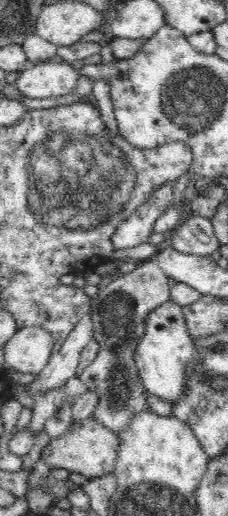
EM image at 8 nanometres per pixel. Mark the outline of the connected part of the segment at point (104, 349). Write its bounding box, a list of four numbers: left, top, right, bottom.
[78,258,171,436]

